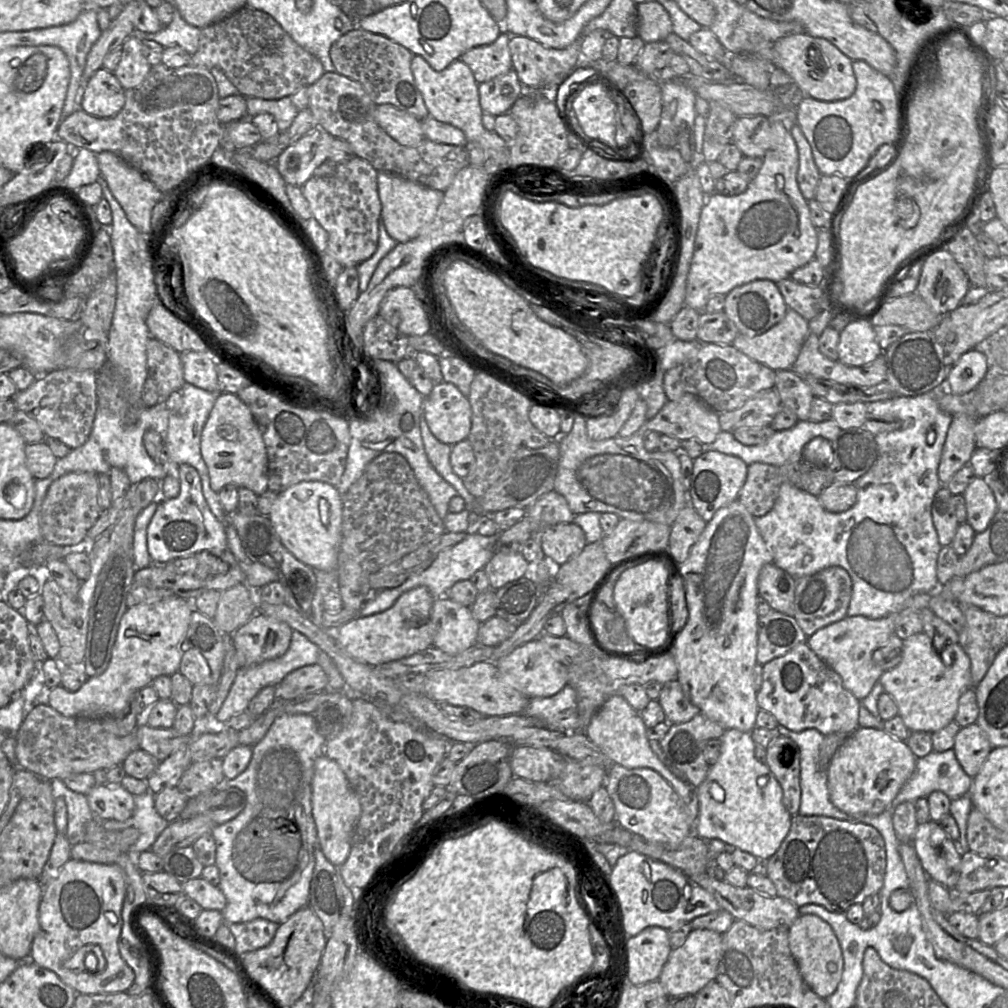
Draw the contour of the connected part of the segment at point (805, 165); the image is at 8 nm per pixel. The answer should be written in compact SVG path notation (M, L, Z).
M790 123L790 133L798 150L797 183L803 197L809 201L815 199L821 174L815 164L811 146L797 123Z

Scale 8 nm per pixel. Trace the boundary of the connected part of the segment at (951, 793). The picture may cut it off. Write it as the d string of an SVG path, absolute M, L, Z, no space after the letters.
M953 748L944 752L931 751L922 758L916 758L914 774L887 809L894 811L899 804L926 798L934 791L941 791L951 801L955 800L969 794L972 779L962 769Z

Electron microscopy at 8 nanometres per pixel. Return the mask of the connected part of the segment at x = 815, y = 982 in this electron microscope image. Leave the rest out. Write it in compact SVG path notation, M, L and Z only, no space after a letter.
M800 914L788 928L789 948L807 985L821 998L835 992L841 981L844 960L839 941L831 926L813 914Z

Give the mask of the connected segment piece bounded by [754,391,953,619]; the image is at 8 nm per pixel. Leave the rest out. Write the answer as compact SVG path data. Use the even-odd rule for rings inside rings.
M932 391L916 397L895 396L894 398L888 400L867 402L865 404L868 408L868 413L872 413L875 416L890 416L895 419L895 422L899 422L899 428L894 431L877 433L874 436L879 449L878 459L863 476L852 483L857 489L856 503L847 511L840 513L829 512L823 508L816 496L798 489L789 483L783 483L780 486L778 496L772 509L763 516L754 517L754 523L765 542L767 550L771 554L772 562L777 567L783 569L795 578L813 575L831 566L840 566L844 568L849 573L852 580L852 594L846 615L862 615L869 619L880 619L891 613L898 613L905 609L906 602L914 596L922 593L932 593L939 588L937 578L937 559L942 546L939 543L937 531L933 524L932 504L935 494L943 485L938 478L938 466L953 416L943 412L939 408L935 399L935 394L933 394Z

